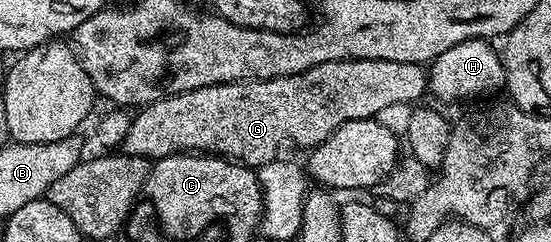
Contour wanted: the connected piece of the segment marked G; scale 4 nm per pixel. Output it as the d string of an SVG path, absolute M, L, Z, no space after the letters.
M358 59L357 61L331 61L330 63L322 63L318 67L310 67L306 71L302 71L298 75L290 75L289 77L275 77L269 81L235 81L229 85L211 85L210 87L198 87L194 91L186 91L185 93L176 93L173 97L163 97L157 101L152 101L148 105L143 106L139 110L138 115L135 114L129 123L129 133L125 135L122 149L127 156L130 157L147 157L149 159L159 159L161 157L169 157L175 153L183 153L185 151L199 151L217 157L226 157L234 161L239 161L241 165L249 167L259 167L277 160L281 156L280 153L287 145L308 145L307 147L315 147L324 142L334 131L338 131L338 127L342 127L351 121L358 119L366 119L367 117L375 118L378 111L392 106L394 103L406 103L412 105L419 99L423 93L429 92L429 70L423 65L415 65L414 63L394 63L386 59Z

